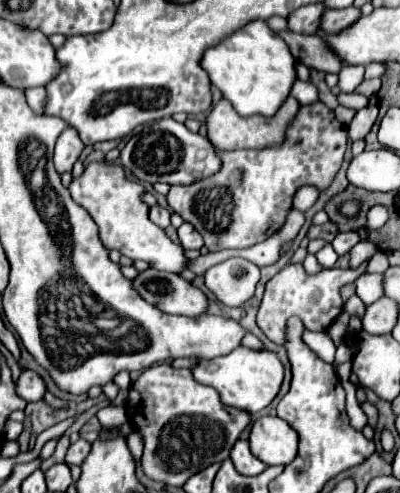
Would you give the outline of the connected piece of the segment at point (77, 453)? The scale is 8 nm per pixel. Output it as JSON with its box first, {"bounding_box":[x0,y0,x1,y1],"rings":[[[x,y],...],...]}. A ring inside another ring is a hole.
{"bounding_box":[65,439,91,465],"rings":[[[79,439],[77,443],[73,443],[65,455],[65,463],[67,465],[81,465],[89,453],[91,445],[85,441],[85,439]]]}

